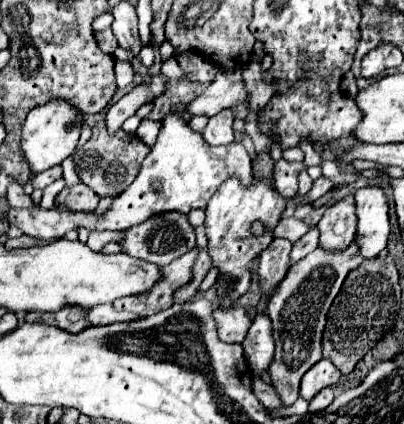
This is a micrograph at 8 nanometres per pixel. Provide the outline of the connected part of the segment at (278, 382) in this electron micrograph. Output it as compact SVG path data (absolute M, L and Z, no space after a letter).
M353 242L347 252L321 252L321 248L307 254L299 260L283 278L277 292L271 296L267 314L273 322L273 340L275 340L275 356L269 366L271 386L281 398L283 406L291 406L297 398L297 386L301 376L317 364L321 356L321 334L325 328L327 312L331 302L341 290L347 274L361 264L361 254L357 254L357 244Z

